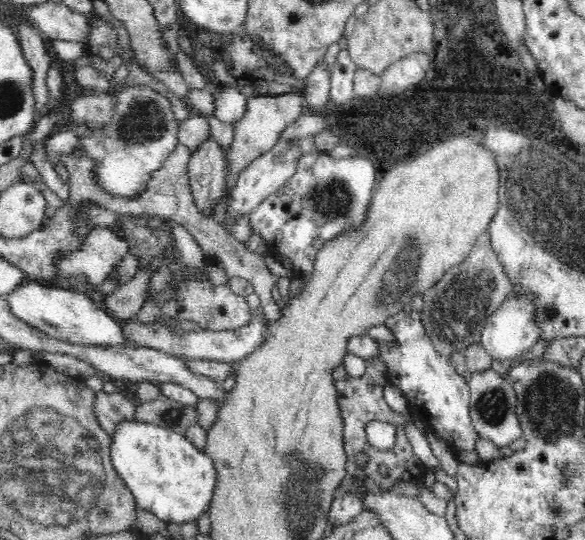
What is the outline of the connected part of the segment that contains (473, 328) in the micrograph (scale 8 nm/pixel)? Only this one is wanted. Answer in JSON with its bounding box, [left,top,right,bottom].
[420,234,512,357]

